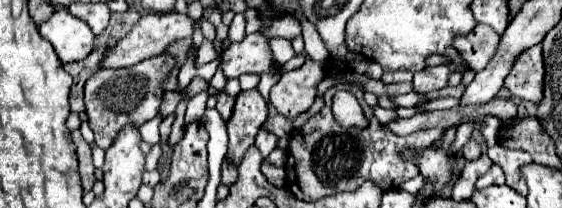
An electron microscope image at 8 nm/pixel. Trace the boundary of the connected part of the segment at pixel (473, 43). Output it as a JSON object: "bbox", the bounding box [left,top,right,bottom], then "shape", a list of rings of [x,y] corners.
{"bbox":[457,24,501,72],"shape":[[[481,24],[473,30],[473,34],[465,38],[457,38],[457,50],[465,54],[465,60],[475,72],[483,70],[493,60],[493,54],[497,52],[499,44],[501,44],[501,36],[489,30],[489,26],[481,26]]]}

